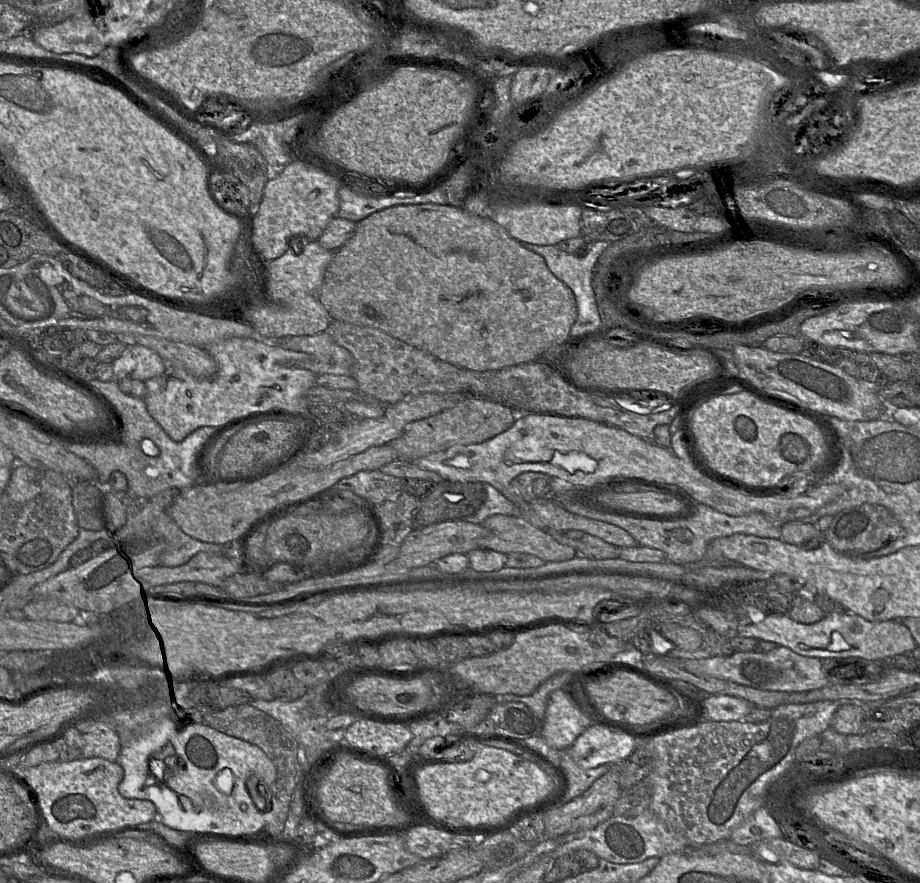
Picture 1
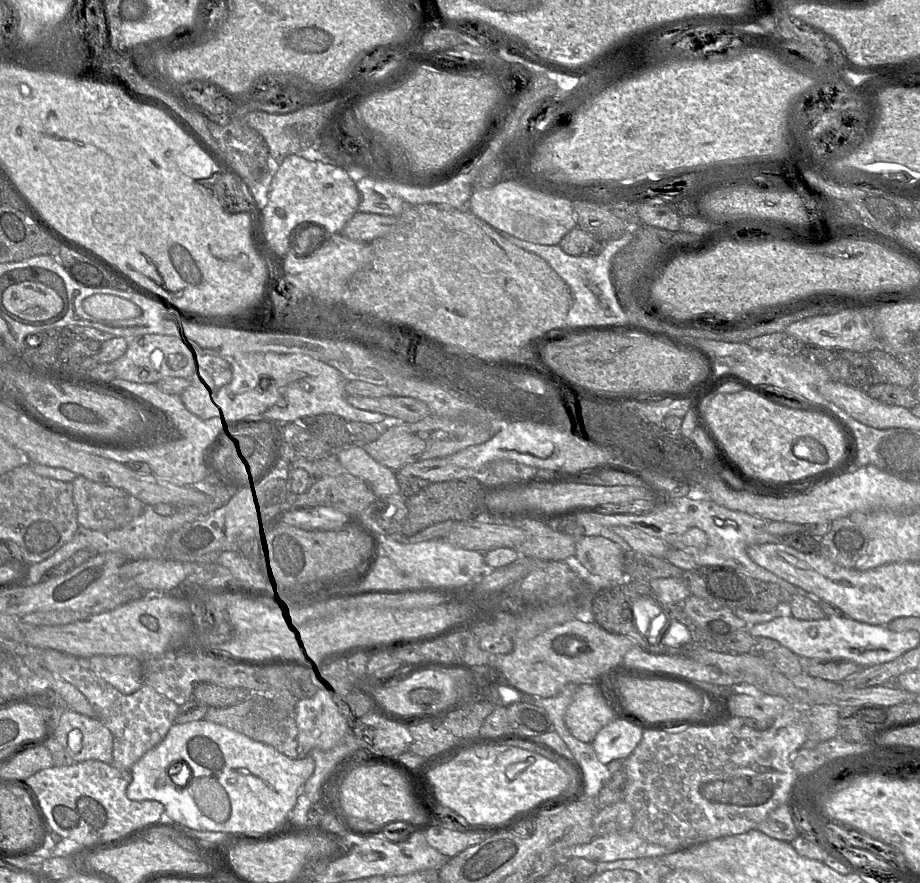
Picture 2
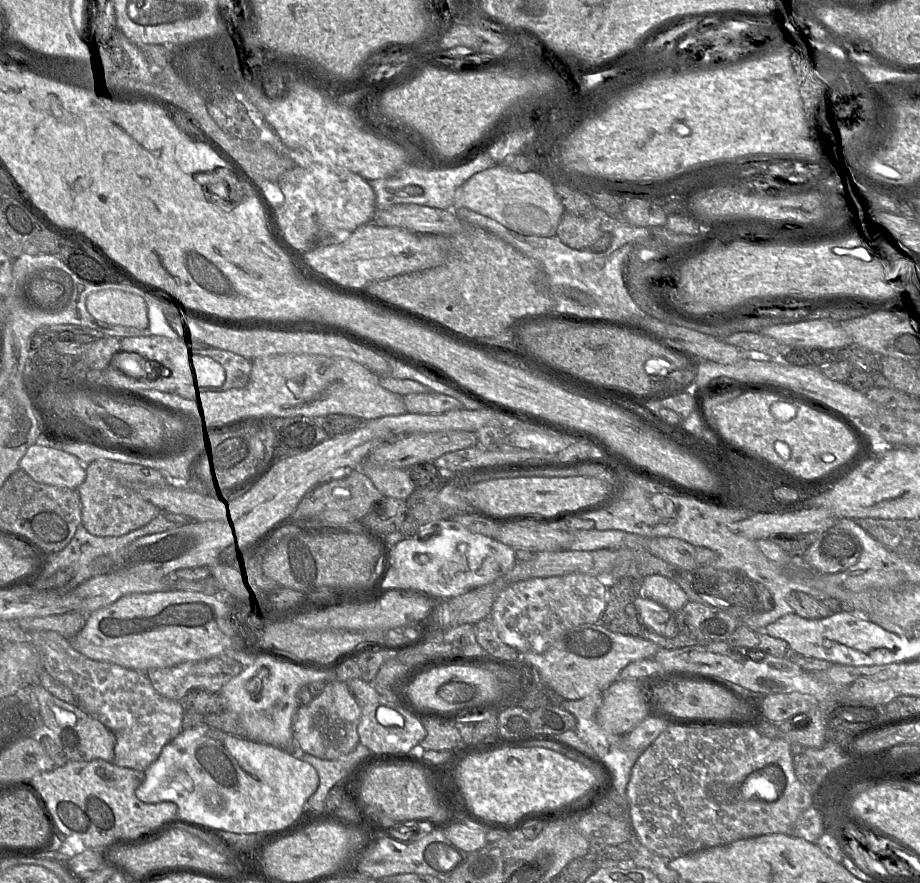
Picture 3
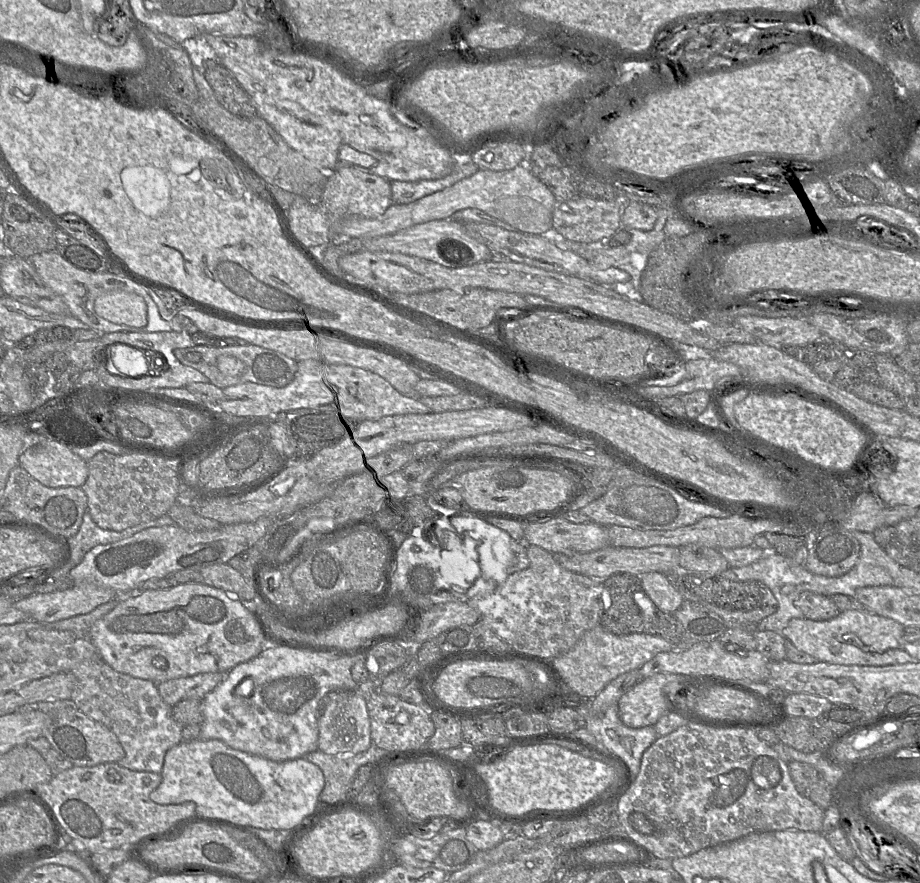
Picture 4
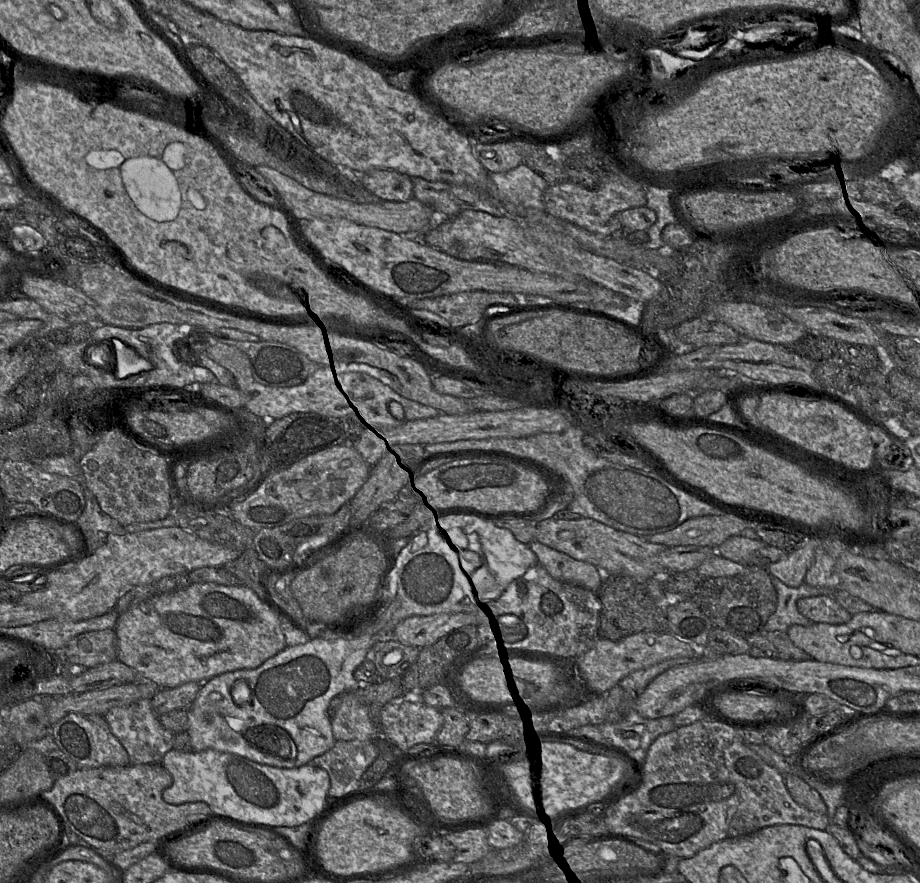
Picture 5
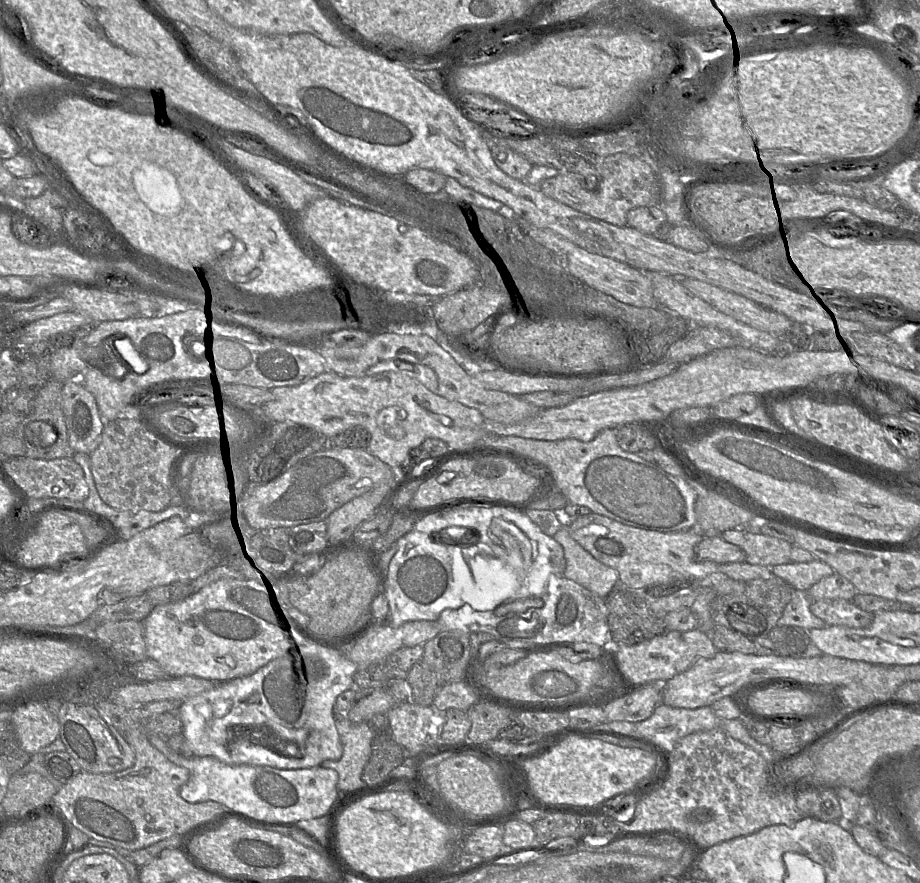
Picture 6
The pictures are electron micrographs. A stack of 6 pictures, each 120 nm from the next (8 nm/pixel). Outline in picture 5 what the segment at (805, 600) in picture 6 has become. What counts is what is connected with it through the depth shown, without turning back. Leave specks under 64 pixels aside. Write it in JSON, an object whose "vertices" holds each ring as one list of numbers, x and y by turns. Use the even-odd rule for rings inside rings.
{"vertices":[[771,577,771,581,777,595,777,606,775,612,766,622,764,631,766,633,774,631,786,632,792,625,810,626,813,624,799,613,797,602,802,598,818,596,818,591,822,590,822,588,815,589,801,585,797,588,792,588,786,586,775,577]]}

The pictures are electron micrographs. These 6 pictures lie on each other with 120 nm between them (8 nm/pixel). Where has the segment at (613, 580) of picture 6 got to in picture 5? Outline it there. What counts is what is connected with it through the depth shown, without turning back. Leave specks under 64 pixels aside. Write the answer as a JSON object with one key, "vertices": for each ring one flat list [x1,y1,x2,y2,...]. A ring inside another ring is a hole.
{"vertices":[[538,541,532,542,529,546,536,554,538,564,553,578,599,592,606,575,596,566,577,560]]}

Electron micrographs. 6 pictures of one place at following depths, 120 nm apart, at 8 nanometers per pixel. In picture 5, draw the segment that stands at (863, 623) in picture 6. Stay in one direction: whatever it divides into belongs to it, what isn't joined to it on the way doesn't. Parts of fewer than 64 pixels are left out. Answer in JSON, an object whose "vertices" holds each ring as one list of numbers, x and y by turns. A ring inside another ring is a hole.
{"vertices":[[833,594,802,598,797,602,797,609,812,623,840,625,847,623,852,615,833,597]]}

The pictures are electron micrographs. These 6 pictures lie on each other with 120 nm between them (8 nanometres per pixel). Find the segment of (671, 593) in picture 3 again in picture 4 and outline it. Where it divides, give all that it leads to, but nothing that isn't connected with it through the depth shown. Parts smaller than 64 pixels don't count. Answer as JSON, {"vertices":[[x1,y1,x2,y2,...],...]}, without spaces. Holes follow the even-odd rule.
{"vertices":[[650,572,642,575,640,588,654,603,657,610,663,613,674,614,684,602,682,595,663,573]]}

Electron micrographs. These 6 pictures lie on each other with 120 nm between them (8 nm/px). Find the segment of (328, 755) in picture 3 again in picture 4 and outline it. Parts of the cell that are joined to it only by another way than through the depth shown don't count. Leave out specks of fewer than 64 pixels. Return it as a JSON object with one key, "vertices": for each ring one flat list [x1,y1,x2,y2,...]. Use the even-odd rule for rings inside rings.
{"vertices":[[358,684,355,690,340,690,329,693,332,693,331,701,320,713,319,718,318,749,327,754,359,753,367,750,372,744,370,719,366,700,358,692]]}

